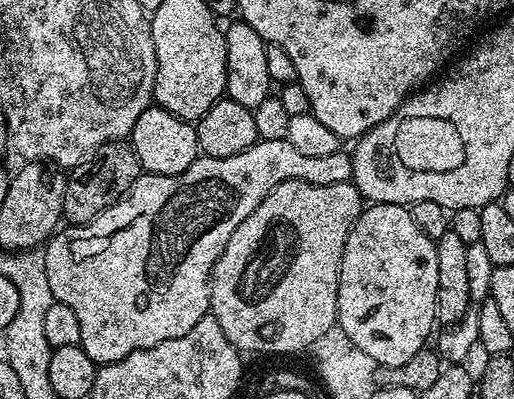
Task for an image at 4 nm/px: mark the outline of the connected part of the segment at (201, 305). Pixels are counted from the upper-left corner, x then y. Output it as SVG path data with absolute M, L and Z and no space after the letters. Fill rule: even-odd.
M260 140L230 158L210 158L201 155L189 168L177 176L141 174L121 200L117 200L109 208L102 210L102 214L98 214L90 223L65 227L47 241L43 254L47 279L50 282L50 289L53 290L53 301L70 306L70 310L74 310L75 316L78 317L79 345L86 350L86 354L90 354L90 358L97 366L118 362L122 358L126 358L126 354L134 354L134 350L146 350L150 346L158 346L158 342L166 342L170 338L182 338L182 334L194 330L194 325L201 318L209 315L208 299L210 298L212 267L214 262L218 262L226 242L230 242L230 234L234 234L234 230L238 230L238 226L242 226L242 222L246 222L248 215L260 205L262 198L266 198L266 194L270 194L270 190L274 190L274 186L287 180L305 180L311 184L326 186L327 184L347 184L351 179L352 157L347 151L341 150L334 154L326 154L326 158L313 158L302 154L299 150L294 150L294 146L290 146L288 140Z

